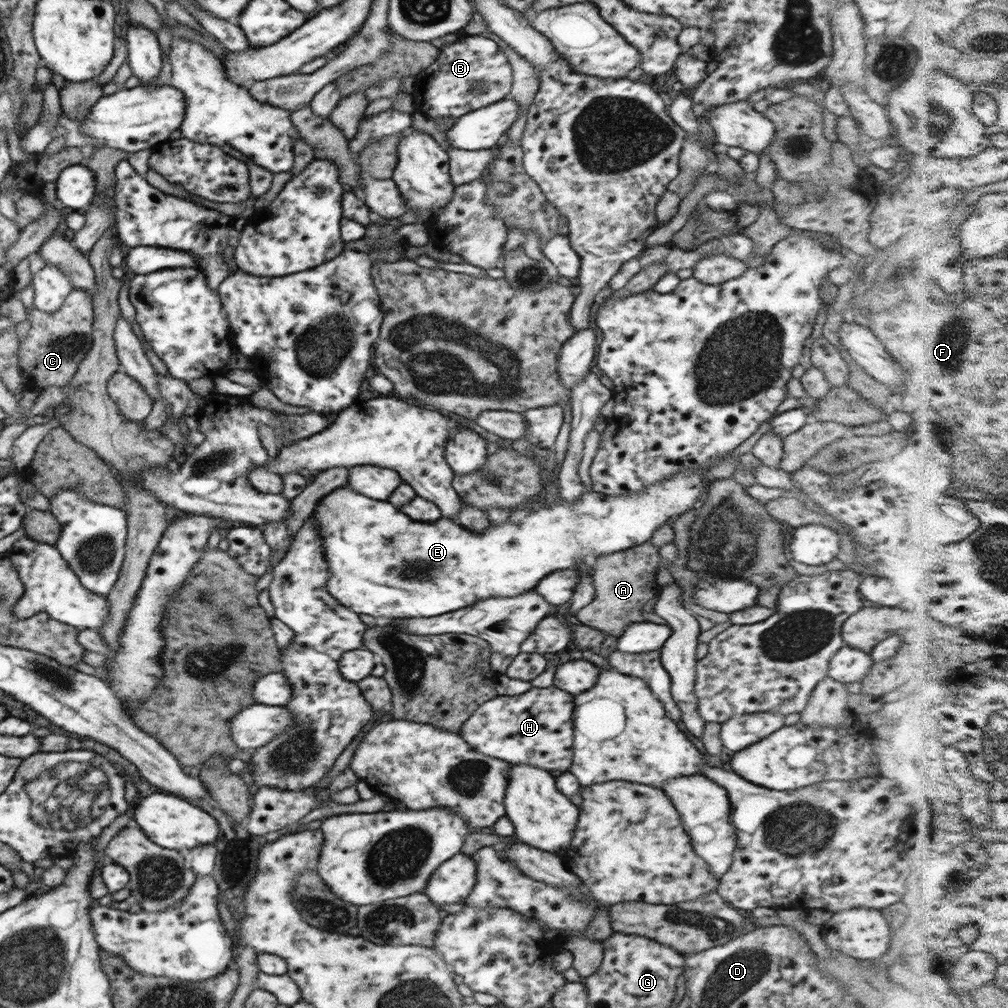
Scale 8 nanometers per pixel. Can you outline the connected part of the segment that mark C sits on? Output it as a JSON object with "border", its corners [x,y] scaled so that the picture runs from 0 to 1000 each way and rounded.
{"border":[[[73,287],[62,305],[54,311],[42,311],[32,306],[28,336],[20,340],[19,365],[26,381],[45,385],[46,383],[67,382],[77,369],[77,361],[83,357],[90,344],[90,327],[93,315],[91,292]]]}

